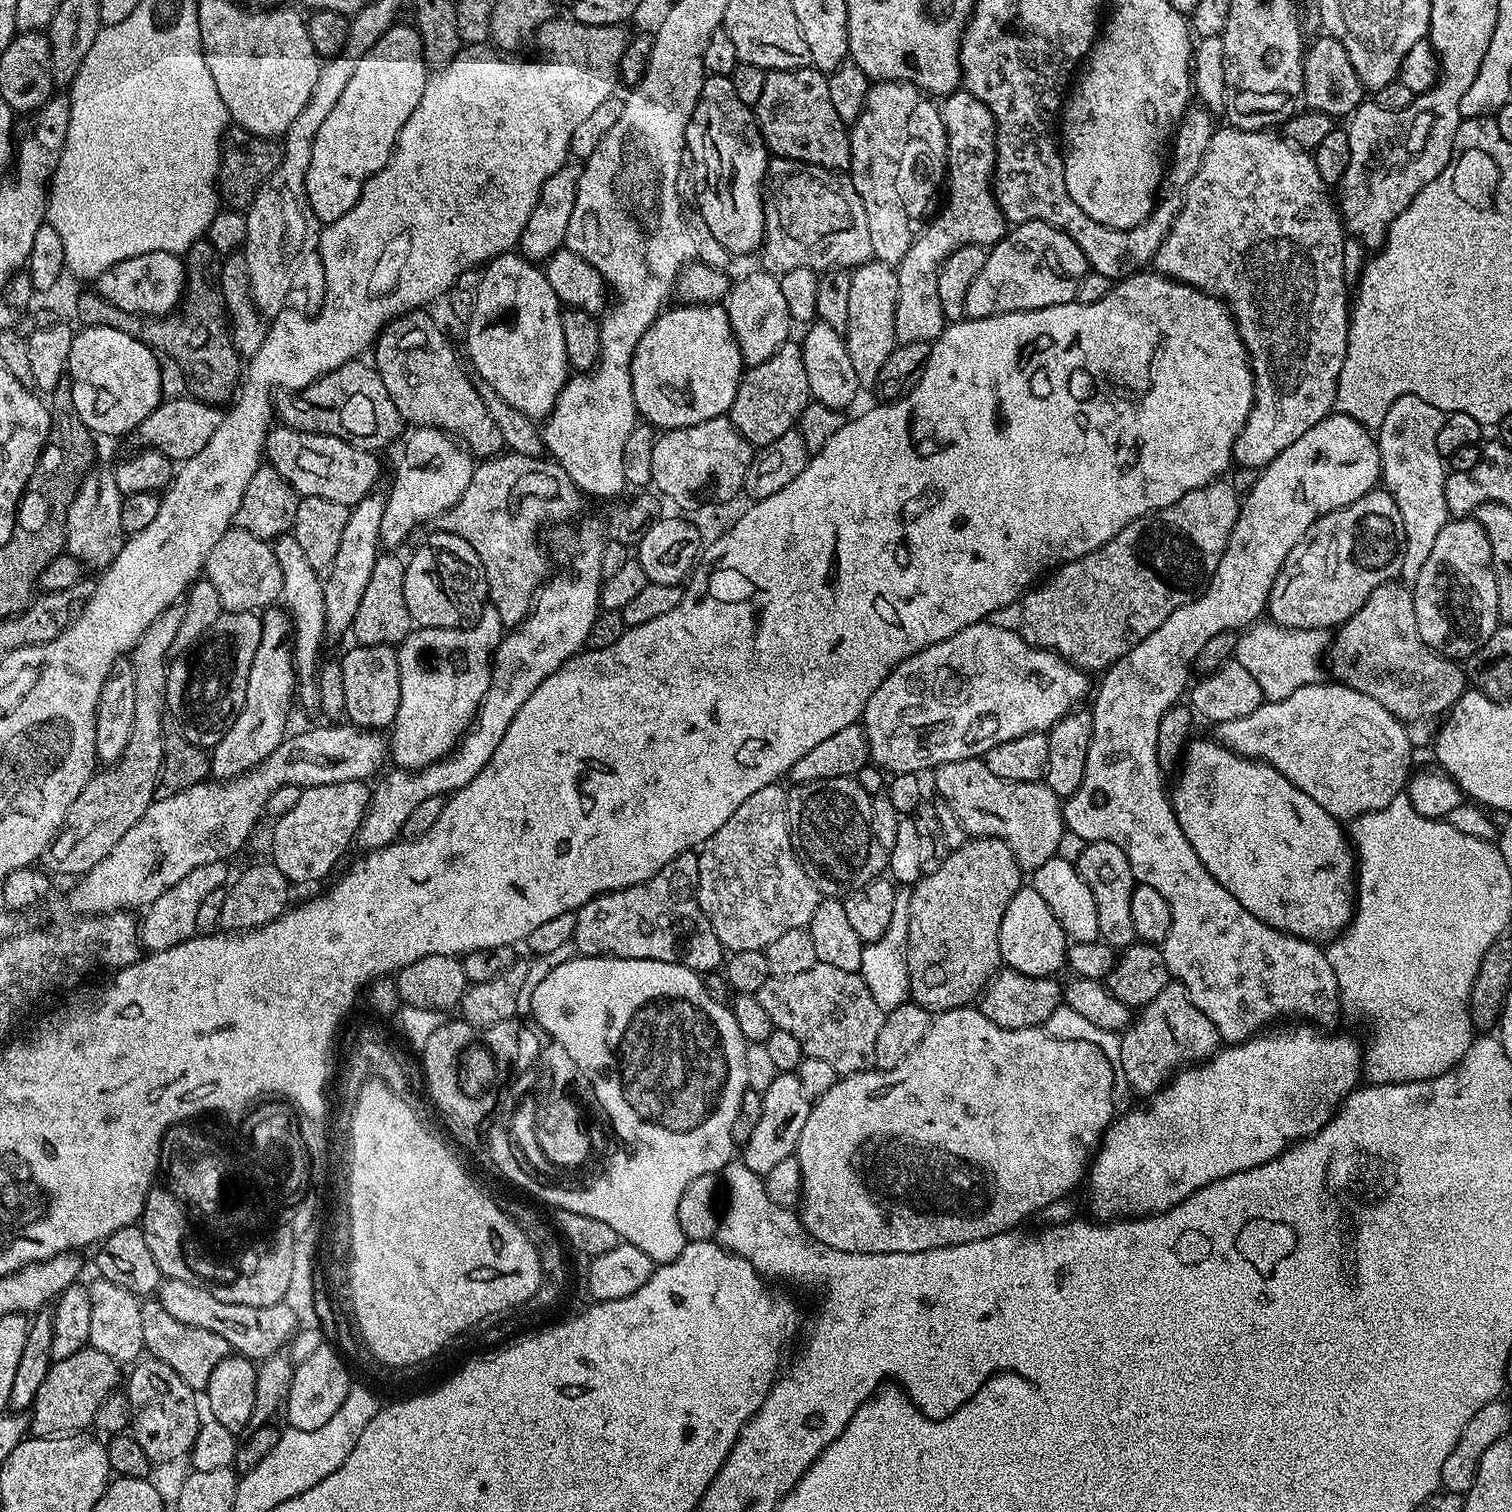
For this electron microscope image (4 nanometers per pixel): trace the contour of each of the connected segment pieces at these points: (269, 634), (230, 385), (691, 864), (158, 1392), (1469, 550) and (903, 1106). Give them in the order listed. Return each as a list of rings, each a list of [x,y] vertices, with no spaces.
[[[272,616],[269,618],[269,620],[267,620],[267,618],[261,619],[260,626],[262,628],[262,638],[258,642],[258,654],[254,654],[254,666],[250,668],[250,682],[246,682],[246,702],[244,703],[244,708],[238,714],[238,718],[234,722],[234,726],[230,726],[230,730],[226,730],[226,734],[222,738],[222,742],[218,742],[216,744],[216,747],[211,749],[210,752],[210,759],[212,761],[211,775],[220,782],[232,780],[236,776],[246,774],[252,768],[258,767],[258,765],[260,765],[262,761],[264,761],[266,758],[270,758],[270,754],[274,754],[274,750],[278,750],[278,746],[284,741],[284,739],[286,738],[286,733],[289,731],[289,729],[287,730],[288,715],[290,715],[292,712],[292,694],[296,690],[296,684],[298,685],[296,664],[294,663],[294,661],[292,661],[292,625],[288,622],[280,624],[279,618]]]
[[[201,238],[188,247],[183,261],[186,269],[184,298],[175,314],[157,318],[122,310],[114,306],[114,302],[102,298],[99,291],[92,290],[77,298],[76,316],[85,328],[110,326],[110,330],[129,332],[135,340],[157,353],[165,352],[184,371],[188,388],[192,391],[189,392],[191,399],[200,400],[203,404],[224,406],[238,391],[242,380],[242,360],[232,344],[230,317],[226,298],[222,294],[222,252],[208,238]]]
[[[695,851],[683,852],[675,856],[654,878],[629,888],[619,888],[617,892],[604,892],[586,902],[576,912],[576,925],[572,944],[580,956],[617,956],[627,960],[657,960],[686,966],[692,972],[701,974],[715,972],[725,963],[726,949],[720,943],[718,934],[710,926],[706,914],[696,897],[698,886],[699,855]]]
[[[140,1358],[130,1370],[132,1373],[126,1376],[126,1395],[132,1411],[130,1435],[136,1439],[138,1446],[142,1446],[149,1465],[172,1464],[183,1456],[185,1459],[191,1453],[202,1423],[202,1408],[196,1405],[198,1393],[186,1386],[182,1377],[170,1370],[166,1362]]]
[[[1452,518],[1438,530],[1430,558],[1426,558],[1426,566],[1422,566],[1422,574],[1411,589],[1418,634],[1441,656],[1457,662],[1473,656],[1501,623],[1490,538],[1474,518]]]
[[[976,1006],[941,1012],[931,1021],[918,1046],[914,1046],[909,1056],[894,1069],[840,1076],[836,1084],[813,1103],[794,1153],[802,1170],[804,1187],[802,1203],[798,1208],[800,1221],[818,1242],[834,1250],[846,1250],[854,1254],[938,1250],[1013,1231],[1023,1225],[1020,1223],[1027,1216],[1062,1199],[1079,1180],[1081,1183],[1085,1179],[1090,1157],[1114,1119],[1112,1091],[1116,1088],[1116,1080],[1118,1084],[1117,1069],[1106,1058],[1106,1054],[1102,1054],[1102,1050],[1090,1042],[1050,1038],[1043,1027],[1010,1030],[994,1026],[994,1022],[983,1016]]]

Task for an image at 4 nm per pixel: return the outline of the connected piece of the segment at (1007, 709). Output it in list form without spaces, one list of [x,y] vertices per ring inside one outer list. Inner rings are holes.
[[[981,622],[966,626],[962,630],[958,630],[958,634],[954,634],[950,638],[906,658],[884,679],[882,686],[878,686],[878,690],[874,690],[870,702],[866,702],[862,717],[862,727],[868,739],[868,751],[873,765],[877,764],[878,767],[885,768],[888,774],[898,772],[920,774],[923,773],[923,768],[935,770],[946,762],[975,760],[983,757],[984,753],[989,752],[990,749],[1002,742],[1022,738],[1031,732],[1047,733],[1048,729],[1053,728],[1069,710],[1075,709],[1083,701],[1080,699],[1087,694],[1088,679],[1090,679],[1089,673],[1085,669],[1077,668],[1075,664],[1068,663],[1062,657],[1057,656],[1055,652],[1050,652],[1046,648],[1032,647],[1031,644],[1026,643],[1019,631],[1012,629],[1011,632],[1008,628],[999,628],[998,625],[992,623],[996,622]]]

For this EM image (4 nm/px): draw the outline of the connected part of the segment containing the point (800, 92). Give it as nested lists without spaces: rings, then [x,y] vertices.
[[[809,66],[793,72],[769,71],[762,98],[754,105],[754,115],[772,156],[785,156],[800,166],[813,164],[833,170],[851,165],[849,129],[830,102],[827,75],[818,69]]]

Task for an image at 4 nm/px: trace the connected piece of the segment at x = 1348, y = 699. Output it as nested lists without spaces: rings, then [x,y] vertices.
[[[1331,682],[1307,684],[1294,694],[1281,700],[1270,700],[1258,706],[1250,714],[1242,718],[1227,720],[1216,724],[1214,739],[1239,756],[1248,760],[1262,760],[1265,764],[1274,766],[1302,794],[1314,798],[1322,810],[1336,817],[1341,822],[1351,822],[1362,814],[1381,812],[1396,796],[1405,791],[1413,771],[1412,752],[1414,745],[1408,737],[1405,721],[1399,720],[1386,706],[1374,702],[1366,694],[1345,684]]]

